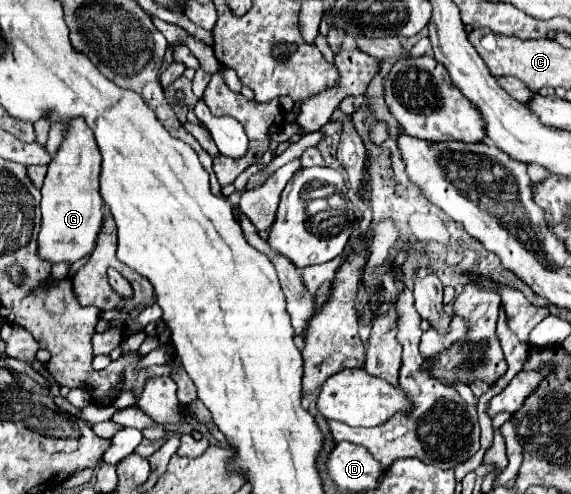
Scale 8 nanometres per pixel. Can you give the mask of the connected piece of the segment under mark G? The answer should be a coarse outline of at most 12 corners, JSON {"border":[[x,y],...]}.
{"border":[[71,120],[41,194],[39,256],[75,264],[103,222],[101,154]]}

